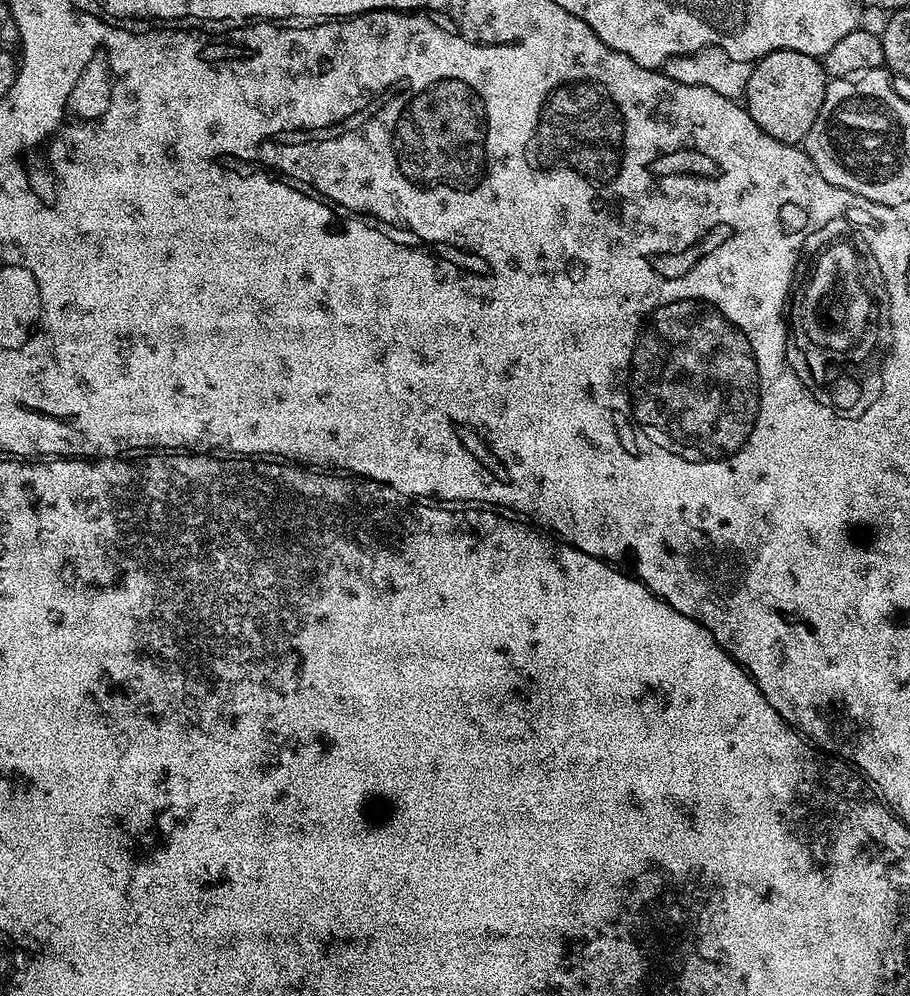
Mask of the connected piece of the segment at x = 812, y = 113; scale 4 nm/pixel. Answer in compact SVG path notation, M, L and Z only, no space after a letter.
M778 50L766 54L752 64L752 73L744 87L743 103L750 118L778 142L799 145L810 134L818 110L826 98L830 77L824 73L823 63L810 54L798 50Z

